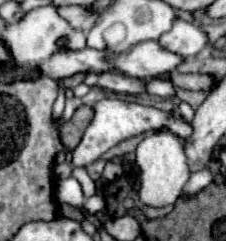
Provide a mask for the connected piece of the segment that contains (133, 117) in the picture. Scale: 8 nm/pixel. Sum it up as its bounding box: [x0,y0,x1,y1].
[72,98,192,166]

